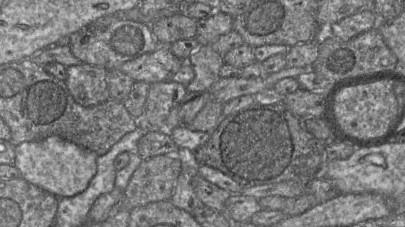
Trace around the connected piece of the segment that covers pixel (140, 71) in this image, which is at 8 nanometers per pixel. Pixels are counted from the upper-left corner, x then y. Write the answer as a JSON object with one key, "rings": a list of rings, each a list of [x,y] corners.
{"rings":[[[158,46],[151,52],[144,53],[124,62],[119,70],[132,80],[146,82],[170,81],[181,68],[183,61],[177,58],[168,46]]]}

